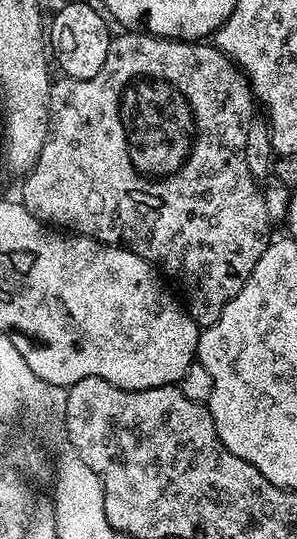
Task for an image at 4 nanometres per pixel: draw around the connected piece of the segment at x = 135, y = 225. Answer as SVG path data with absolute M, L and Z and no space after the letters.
M120 31L110 43L110 51L106 51L106 63L98 75L81 81L66 76L61 76L59 80L52 81L52 94L48 104L48 138L42 147L42 155L38 155L34 167L23 178L24 208L49 227L59 227L76 235L91 237L93 241L123 246L130 252L137 253L142 259L156 266L165 278L173 277L180 284L180 289L184 292L182 301L186 312L195 319L197 325L207 327L218 323L222 307L226 307L226 303L230 303L230 299L234 299L234 295L242 291L258 259L262 259L264 248L270 244L270 220L264 194L261 187L256 186L257 178L250 171L250 167L246 167L244 158L246 131L254 116L254 94L244 70L212 43L174 41L167 37L151 37L148 33Z

